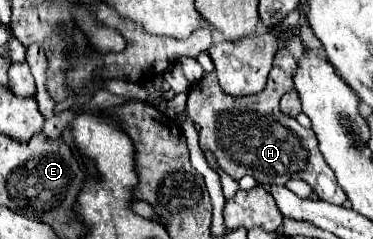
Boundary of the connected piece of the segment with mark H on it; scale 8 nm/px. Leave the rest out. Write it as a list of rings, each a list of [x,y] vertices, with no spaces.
[[[281,47],[275,53],[265,89],[247,97],[231,97],[223,93],[215,73],[207,73],[201,81],[191,85],[187,111],[199,127],[199,145],[211,149],[219,165],[235,181],[245,175],[255,177],[261,185],[281,185],[289,179],[303,179],[311,185],[319,199],[341,205],[347,197],[345,193],[341,193],[341,187],[337,185],[337,179],[333,177],[329,165],[325,165],[325,159],[321,157],[321,151],[317,147],[315,133],[311,129],[301,127],[295,119],[279,111],[279,99],[293,89],[291,77],[295,65],[297,61],[289,53],[289,49]]]

